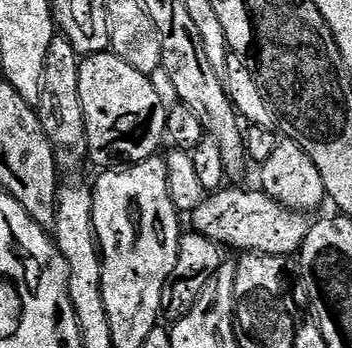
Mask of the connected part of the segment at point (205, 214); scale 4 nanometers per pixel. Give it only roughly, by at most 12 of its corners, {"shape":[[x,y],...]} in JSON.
{"shape":[[222,188],[192,229],[241,254],[289,258],[310,219],[260,188]]}

